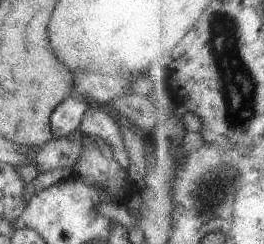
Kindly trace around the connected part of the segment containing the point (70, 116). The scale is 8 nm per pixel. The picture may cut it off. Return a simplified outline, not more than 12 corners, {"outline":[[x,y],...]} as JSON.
{"outline":[[70,96],[49,116],[54,138],[76,130],[88,104]]}

